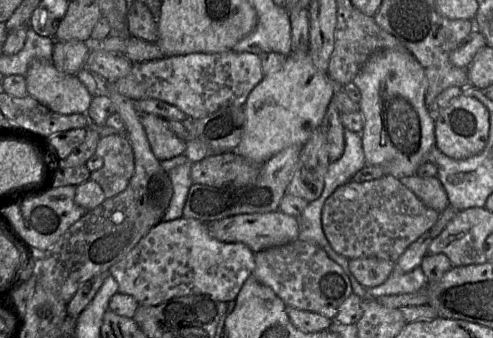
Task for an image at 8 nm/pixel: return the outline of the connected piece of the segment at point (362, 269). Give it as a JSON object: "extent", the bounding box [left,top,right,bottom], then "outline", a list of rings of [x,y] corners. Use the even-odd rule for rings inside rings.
{"extent":[349,257,395,288],"outline":[[[364,257],[350,259],[349,267],[361,285],[372,288],[383,284],[388,279],[395,267],[395,262],[377,257]]]}

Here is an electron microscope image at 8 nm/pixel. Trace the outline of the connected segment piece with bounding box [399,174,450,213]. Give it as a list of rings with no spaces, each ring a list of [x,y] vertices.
[[[416,174],[399,179],[427,207],[443,212],[449,205],[447,193],[437,177],[422,178]]]

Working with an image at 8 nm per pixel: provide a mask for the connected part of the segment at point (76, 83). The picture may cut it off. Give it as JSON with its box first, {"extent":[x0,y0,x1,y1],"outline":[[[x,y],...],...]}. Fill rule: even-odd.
{"extent":[25,59,92,114],"outline":[[[34,59],[25,74],[29,96],[48,109],[62,114],[86,114],[92,95],[76,75],[58,71],[51,61]]]}

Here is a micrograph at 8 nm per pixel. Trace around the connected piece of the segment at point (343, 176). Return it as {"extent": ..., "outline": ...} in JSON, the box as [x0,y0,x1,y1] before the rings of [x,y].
{"extent":[324,128,367,199],"outline":[[[345,128],[345,149],[341,158],[330,162],[325,175],[324,196],[328,199],[341,185],[350,182],[353,175],[361,170],[367,163],[362,148],[362,138]]]}

